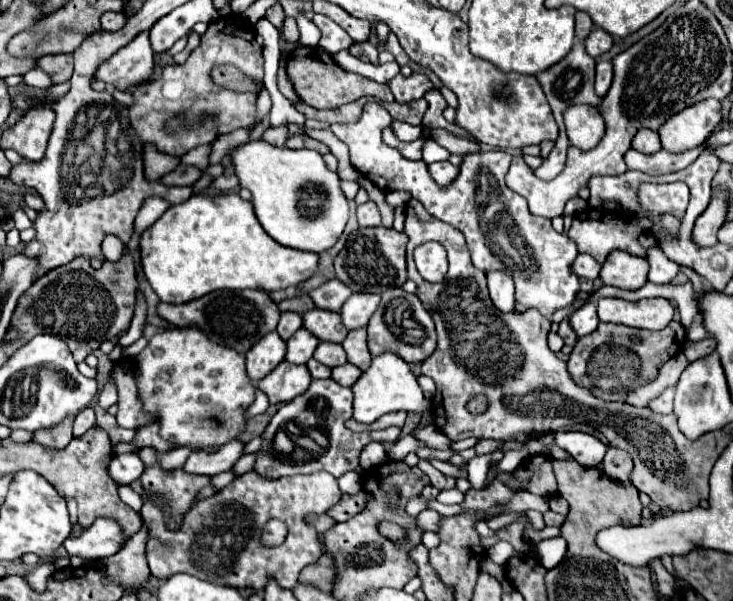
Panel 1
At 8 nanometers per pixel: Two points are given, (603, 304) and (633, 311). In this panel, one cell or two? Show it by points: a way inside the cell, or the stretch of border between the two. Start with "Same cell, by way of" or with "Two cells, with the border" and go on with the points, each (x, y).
Same cell, by way of (621, 306)

